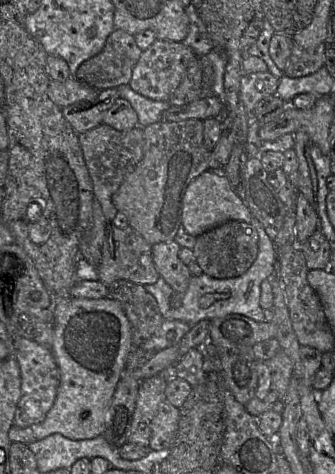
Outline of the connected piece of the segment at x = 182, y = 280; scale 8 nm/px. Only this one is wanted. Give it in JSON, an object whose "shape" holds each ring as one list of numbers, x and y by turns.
{"shape":[[175,241,152,245,152,260,161,278,173,289,170,304,178,308,182,304,191,274,187,265,181,262,181,247]]}

